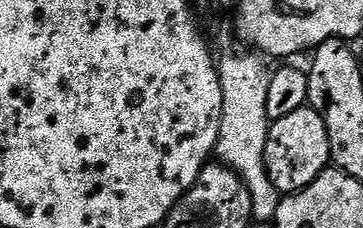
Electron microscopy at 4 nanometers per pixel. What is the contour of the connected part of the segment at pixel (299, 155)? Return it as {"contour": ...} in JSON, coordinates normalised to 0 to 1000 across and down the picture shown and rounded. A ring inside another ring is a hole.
{"contour":[[[848,465],[813,482],[813,500],[791,500],[791,518],[769,518],[749,531],[741,553],[741,601],[733,623],[730,667],[733,763],[747,798],[777,851],[832,842],[846,811],[868,798],[879,763],[909,732],[912,689],[906,675],[906,575],[890,535],[890,518]]]}

